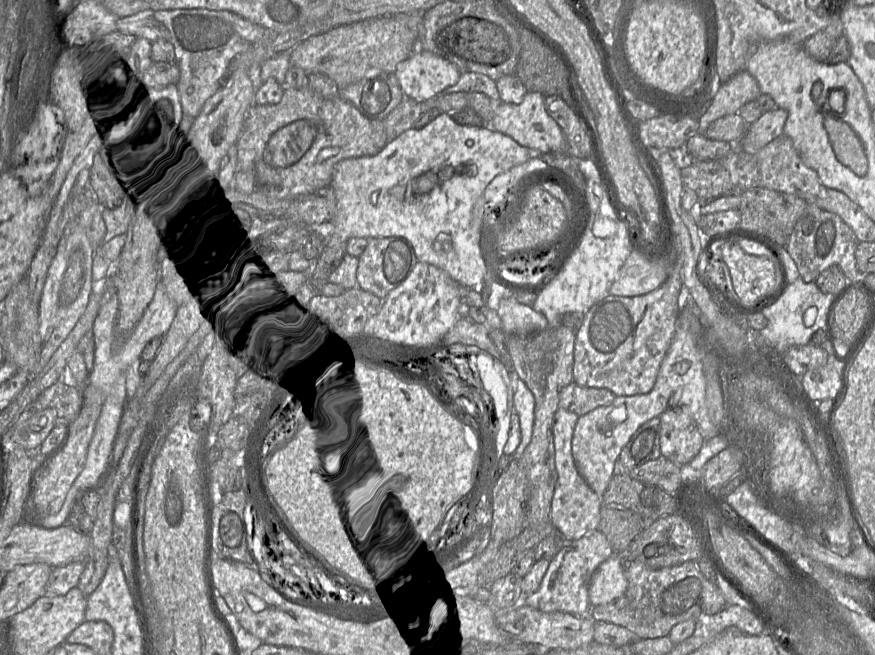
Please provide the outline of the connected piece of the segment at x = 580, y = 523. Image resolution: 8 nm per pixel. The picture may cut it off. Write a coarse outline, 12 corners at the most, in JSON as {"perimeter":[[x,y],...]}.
{"perimeter":[[559,407],[552,427],[557,481],[550,522],[569,542],[597,530],[600,497],[579,474],[578,416]]}

